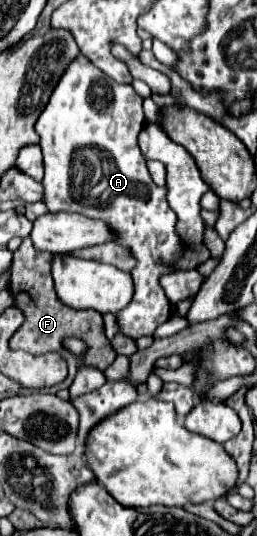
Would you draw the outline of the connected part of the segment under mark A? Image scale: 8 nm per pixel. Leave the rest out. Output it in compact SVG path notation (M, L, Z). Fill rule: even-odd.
M79 54L61 76L61 82L57 82L45 110L41 112L35 128L41 136L41 148L45 156L45 204L49 212L77 212L89 218L101 218L113 230L117 230L119 240L117 244L129 246L133 256L139 260L133 268L133 284L135 294L129 306L117 314L117 326L119 334L137 340L141 336L151 336L157 326L167 322L171 318L171 304L167 302L167 296L163 288L159 286L159 276L165 272L171 272L169 266L175 258L181 254L181 238L175 234L175 214L167 204L165 188L155 186L155 182L149 176L145 158L137 146L137 134L145 126L145 114L143 114L143 98L133 90L131 84L119 84L113 82L109 76L105 76L89 58Z

